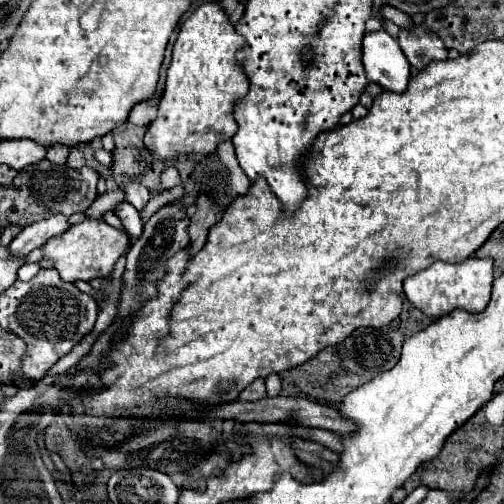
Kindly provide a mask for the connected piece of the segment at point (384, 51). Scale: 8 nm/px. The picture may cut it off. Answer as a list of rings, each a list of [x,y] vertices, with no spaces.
[[[384,29],[368,31],[362,39],[362,65],[366,77],[380,87],[402,93],[410,79],[410,63],[396,39]]]

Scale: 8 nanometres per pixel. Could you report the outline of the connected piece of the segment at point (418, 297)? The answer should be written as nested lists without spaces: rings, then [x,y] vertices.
[[[468,257],[462,263],[432,263],[430,267],[418,271],[416,275],[410,275],[404,279],[404,293],[408,301],[424,311],[430,317],[442,317],[444,313],[450,313],[458,307],[478,313],[482,311],[492,293],[492,259],[478,259],[478,257]]]

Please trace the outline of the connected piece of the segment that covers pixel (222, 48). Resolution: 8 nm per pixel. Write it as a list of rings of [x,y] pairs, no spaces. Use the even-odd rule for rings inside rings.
[[[218,3],[200,5],[192,13],[192,17],[184,21],[172,49],[172,63],[168,67],[166,87],[158,103],[158,117],[148,125],[148,131],[144,137],[144,147],[152,151],[156,159],[172,161],[172,159],[178,159],[180,155],[190,155],[190,153],[208,155],[216,149],[218,143],[234,137],[238,129],[234,121],[234,103],[238,97],[244,97],[248,89],[246,75],[242,73],[240,65],[234,59],[240,45],[244,45],[244,39],[234,31],[234,27],[228,21],[228,15],[222,11]]]

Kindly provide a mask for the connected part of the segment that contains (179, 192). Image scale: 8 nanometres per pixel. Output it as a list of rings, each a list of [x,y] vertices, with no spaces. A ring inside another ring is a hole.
[[[179,185],[176,187],[173,187],[171,189],[165,190],[163,193],[159,195],[154,195],[152,199],[150,199],[150,203],[148,203],[148,207],[140,213],[142,215],[142,221],[146,223],[146,219],[156,211],[156,209],[160,209],[160,207],[163,207],[164,205],[167,205],[168,203],[180,199],[185,193],[184,188]]]

